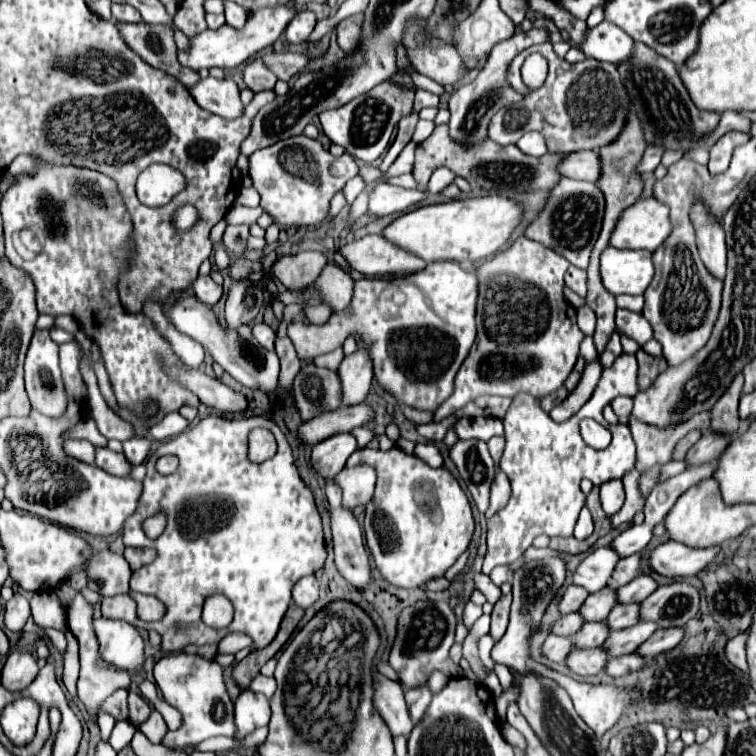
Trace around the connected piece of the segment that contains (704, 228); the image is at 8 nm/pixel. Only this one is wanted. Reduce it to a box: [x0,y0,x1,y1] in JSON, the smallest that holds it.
[690,203,726,281]

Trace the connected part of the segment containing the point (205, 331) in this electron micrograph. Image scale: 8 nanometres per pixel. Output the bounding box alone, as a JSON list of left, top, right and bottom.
[168,295,280,393]

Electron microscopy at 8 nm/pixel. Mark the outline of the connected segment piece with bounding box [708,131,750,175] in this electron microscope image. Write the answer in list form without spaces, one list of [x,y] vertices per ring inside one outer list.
[[[730,131],[726,135],[722,135],[710,149],[710,163],[708,163],[708,169],[710,173],[722,173],[728,169],[728,163],[730,163],[730,157],[732,157],[732,151],[738,147],[738,145],[744,145],[750,137],[742,131]]]

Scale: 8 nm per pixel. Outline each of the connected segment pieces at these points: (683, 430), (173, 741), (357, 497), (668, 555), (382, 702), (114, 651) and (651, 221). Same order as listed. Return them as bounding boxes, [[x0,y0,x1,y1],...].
[[629,413,710,473],[154,653,236,749],[332,465,376,509],[648,543,720,579],[374,673,414,737],[92,617,144,673],[610,197,670,251]]

